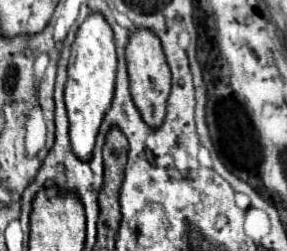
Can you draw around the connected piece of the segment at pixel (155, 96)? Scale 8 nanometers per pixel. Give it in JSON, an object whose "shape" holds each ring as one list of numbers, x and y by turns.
{"shape":[[137,29,129,37,127,45,127,69,129,69,129,89,133,103,137,111,141,113,141,119,153,127,159,129,161,121,165,119,165,103,171,91,171,71,165,61,161,41,149,31,149,29]]}

